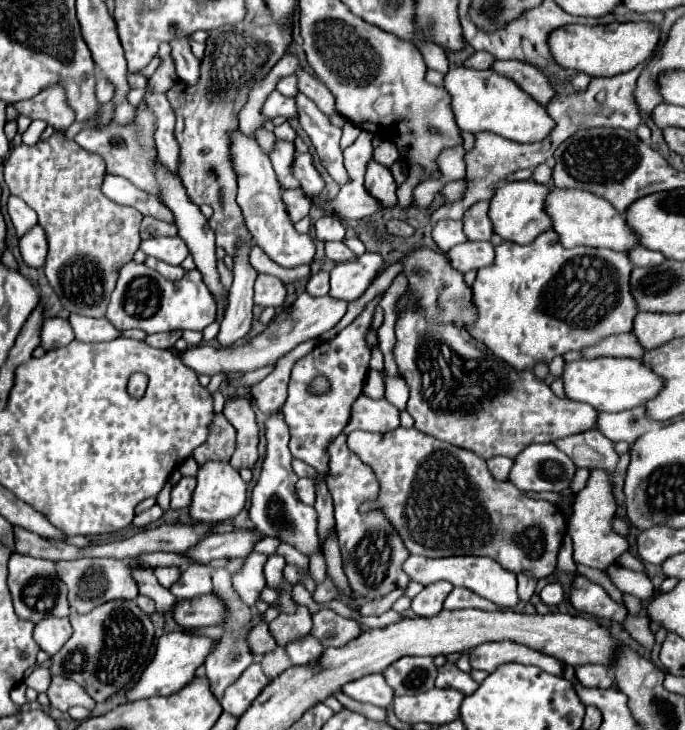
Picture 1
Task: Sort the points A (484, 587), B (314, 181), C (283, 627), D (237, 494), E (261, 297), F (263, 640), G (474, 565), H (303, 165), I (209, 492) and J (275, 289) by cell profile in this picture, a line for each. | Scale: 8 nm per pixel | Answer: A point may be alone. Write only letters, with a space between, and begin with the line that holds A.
A G
B H
C
D I
E J
F

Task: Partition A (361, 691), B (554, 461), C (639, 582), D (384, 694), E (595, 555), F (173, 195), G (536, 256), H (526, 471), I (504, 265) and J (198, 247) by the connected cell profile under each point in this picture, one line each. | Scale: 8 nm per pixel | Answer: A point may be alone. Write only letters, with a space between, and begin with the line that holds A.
A D
B H
C
E
F J
G I

